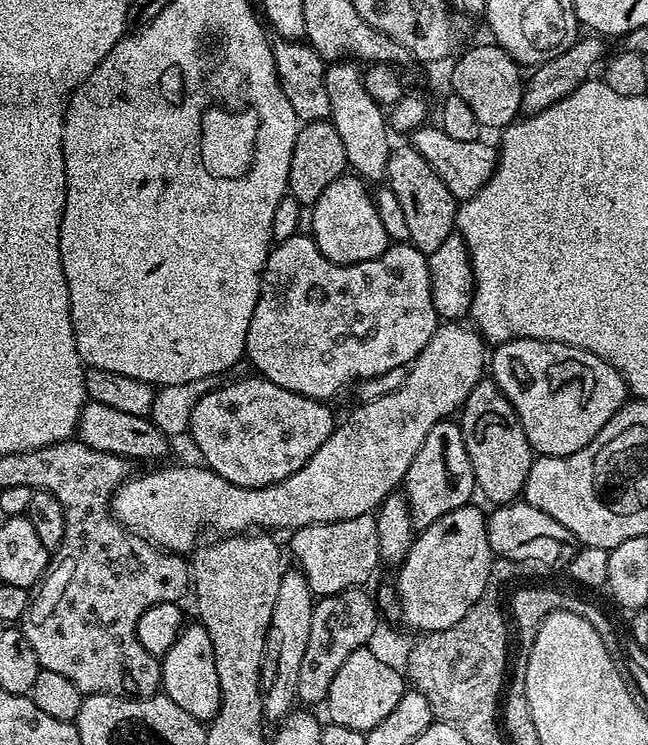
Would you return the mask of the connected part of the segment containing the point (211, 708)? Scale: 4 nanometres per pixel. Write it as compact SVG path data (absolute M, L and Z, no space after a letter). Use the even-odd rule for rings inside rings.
M192 622L181 631L179 638L170 646L162 658L160 666L160 683L163 695L169 696L186 714L198 721L208 722L220 710L220 687L218 674L214 666L214 646L199 622Z

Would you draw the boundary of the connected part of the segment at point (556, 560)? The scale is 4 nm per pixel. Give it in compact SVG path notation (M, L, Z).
M523 502L502 504L487 513L488 537L493 557L517 559L518 561L546 562L548 570L555 569L556 564L563 565L576 555L578 548L572 539L570 530L550 518L550 514L542 514L534 506Z

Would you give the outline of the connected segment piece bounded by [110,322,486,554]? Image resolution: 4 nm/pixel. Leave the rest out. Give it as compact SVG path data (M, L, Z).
M444 322L426 342L426 346L405 371L404 384L394 394L382 394L382 398L363 401L348 417L341 419L336 428L318 446L318 454L295 472L277 484L265 488L243 488L226 482L217 472L207 466L200 468L160 468L157 472L133 475L124 481L112 494L111 515L122 527L136 536L148 540L165 552L188 554L197 547L200 536L200 520L216 534L244 534L249 530L272 530L268 528L305 528L308 524L329 524L346 518L358 518L367 512L375 513L391 492L404 483L406 470L414 462L414 454L422 450L426 434L434 430L440 420L455 417L463 408L470 390L486 376L486 341L475 327L464 322Z

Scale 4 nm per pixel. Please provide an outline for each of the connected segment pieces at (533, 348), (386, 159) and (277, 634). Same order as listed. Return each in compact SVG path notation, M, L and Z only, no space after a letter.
M526 338L495 345L490 376L514 406L533 453L569 456L592 441L629 399L622 374L602 358L553 340Z
M348 58L332 62L325 67L324 77L326 94L330 94L330 119L334 130L338 130L338 138L342 138L348 168L364 182L383 181L388 174L394 144L388 141L390 129L385 109L374 102L370 90L366 90L361 65Z
M285 571L281 575L278 586L278 602L274 602L274 614L270 618L270 630L268 631L270 664L273 664L276 669L272 672L272 681L269 684L267 681L266 687L263 689L265 721L283 721L297 703L298 673L302 666L302 658L306 654L306 645L310 643L310 622L314 619L316 602L317 597L313 596L308 585L308 578L303 571Z

